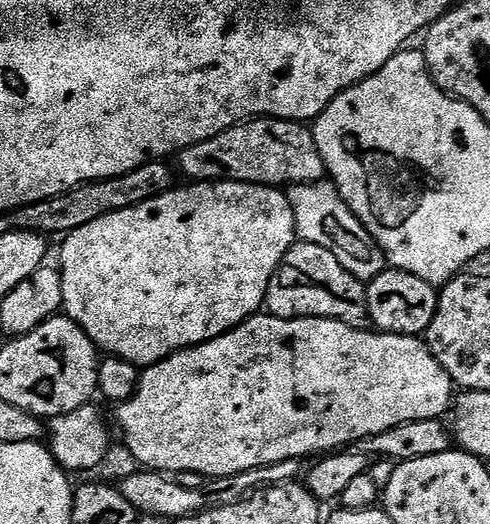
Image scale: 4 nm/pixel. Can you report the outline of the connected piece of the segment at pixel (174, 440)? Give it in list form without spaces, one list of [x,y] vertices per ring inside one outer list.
[[[256,315],[248,321],[243,321],[235,329],[223,333],[217,339],[194,345],[191,349],[181,349],[164,361],[146,366],[139,378],[139,386],[128,401],[118,406],[119,429],[123,432],[123,441],[127,449],[140,461],[142,468],[147,471],[162,471],[174,475],[181,471],[197,471],[204,479],[228,477],[244,473],[257,467],[265,467],[282,461],[294,461],[314,458],[316,455],[326,455],[344,447],[362,443],[366,437],[381,435],[381,431],[389,431],[389,427],[397,427],[401,423],[409,423],[417,419],[440,419],[443,412],[450,410],[453,405],[453,382],[451,376],[437,363],[435,356],[429,351],[426,340],[392,333],[370,331],[363,327],[346,325],[324,317],[272,317]]]

